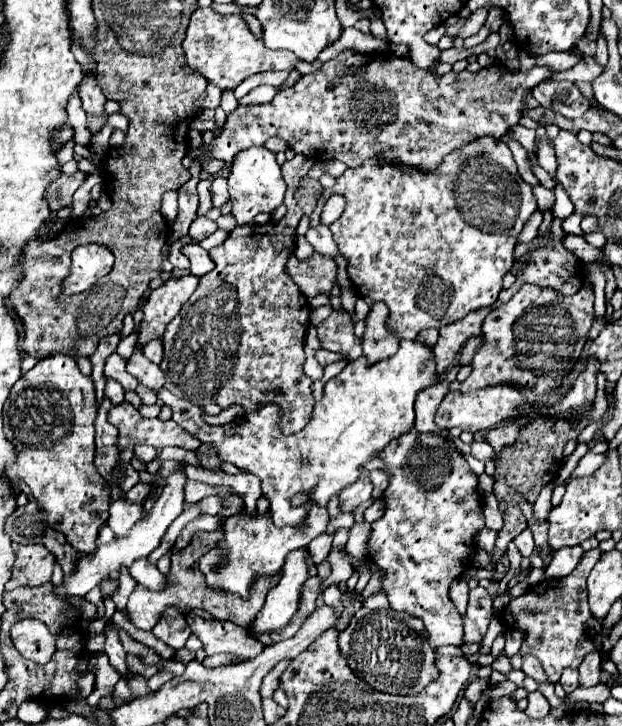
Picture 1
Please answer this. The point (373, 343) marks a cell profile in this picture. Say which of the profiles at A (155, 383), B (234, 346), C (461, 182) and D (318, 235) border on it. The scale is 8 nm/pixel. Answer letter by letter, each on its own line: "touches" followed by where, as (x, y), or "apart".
A: apart
B: apart
C: touches (387, 317)
D: apart

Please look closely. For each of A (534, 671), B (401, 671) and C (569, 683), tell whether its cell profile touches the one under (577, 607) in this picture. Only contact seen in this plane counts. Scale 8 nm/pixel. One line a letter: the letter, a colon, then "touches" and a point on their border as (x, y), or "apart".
A: touches (540, 664)
B: apart
C: touches (564, 670)

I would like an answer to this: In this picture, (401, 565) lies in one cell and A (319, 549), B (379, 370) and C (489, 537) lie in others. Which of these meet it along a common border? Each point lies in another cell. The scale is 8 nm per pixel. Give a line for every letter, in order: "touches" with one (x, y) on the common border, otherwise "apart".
A: apart
B: touches (389, 441)
C: touches (475, 535)

